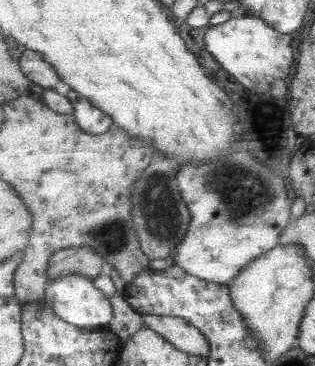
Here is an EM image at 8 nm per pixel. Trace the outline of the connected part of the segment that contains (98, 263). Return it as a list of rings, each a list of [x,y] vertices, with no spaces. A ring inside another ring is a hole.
[[[71,247],[59,250],[49,260],[49,281],[61,275],[79,274],[94,281],[101,273],[107,271],[103,255],[93,247]]]

